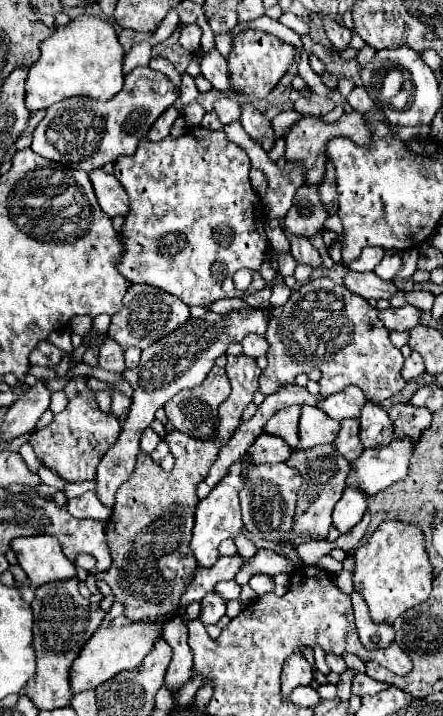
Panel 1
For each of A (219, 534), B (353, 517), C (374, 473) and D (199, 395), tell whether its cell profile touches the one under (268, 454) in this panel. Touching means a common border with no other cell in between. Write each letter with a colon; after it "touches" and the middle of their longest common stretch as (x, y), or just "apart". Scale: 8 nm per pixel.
A: touches (250, 458)
B: apart
C: apart
D: apart

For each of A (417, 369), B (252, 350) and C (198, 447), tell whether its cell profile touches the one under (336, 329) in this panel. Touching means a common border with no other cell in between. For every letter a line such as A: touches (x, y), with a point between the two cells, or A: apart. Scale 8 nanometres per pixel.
A: touches (401, 371)
B: touches (268, 343)
C: touches (258, 379)

